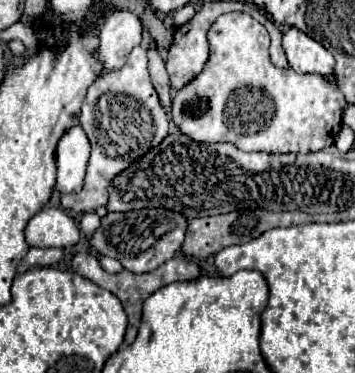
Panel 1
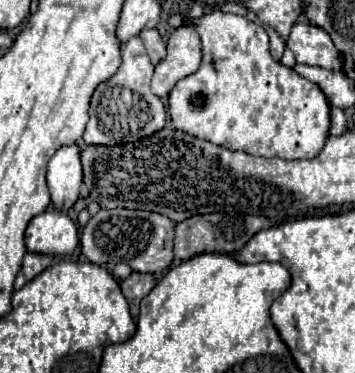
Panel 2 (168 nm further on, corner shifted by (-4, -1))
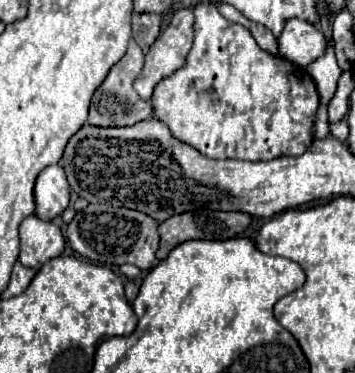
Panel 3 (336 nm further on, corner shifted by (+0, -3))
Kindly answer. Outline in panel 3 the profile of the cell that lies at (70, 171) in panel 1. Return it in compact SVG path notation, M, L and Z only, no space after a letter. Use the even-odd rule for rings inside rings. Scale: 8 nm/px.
M52 164L38 174L34 198L36 198L36 216L40 216L42 220L52 220L68 208L70 186L66 180L66 172L60 164Z

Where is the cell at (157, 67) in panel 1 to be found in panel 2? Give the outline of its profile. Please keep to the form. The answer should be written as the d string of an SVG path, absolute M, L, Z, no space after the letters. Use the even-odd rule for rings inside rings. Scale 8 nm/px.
M144 28L138 36L142 38L142 42L146 46L146 52L152 58L152 64L158 64L166 54L166 44L164 44L160 32L156 28Z

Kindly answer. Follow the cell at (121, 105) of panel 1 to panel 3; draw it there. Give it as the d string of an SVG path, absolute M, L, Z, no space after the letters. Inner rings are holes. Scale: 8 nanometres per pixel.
M130 40L128 50L124 54L124 58L110 70L110 74L106 76L106 80L98 86L98 90L94 92L92 104L90 104L90 116L88 116L88 124L90 126L98 126L98 128L114 128L114 126L132 126L136 122L148 120L152 114L152 104L142 100L136 90L134 90L134 80L136 76L142 72L144 66L144 54L140 50L140 46Z

